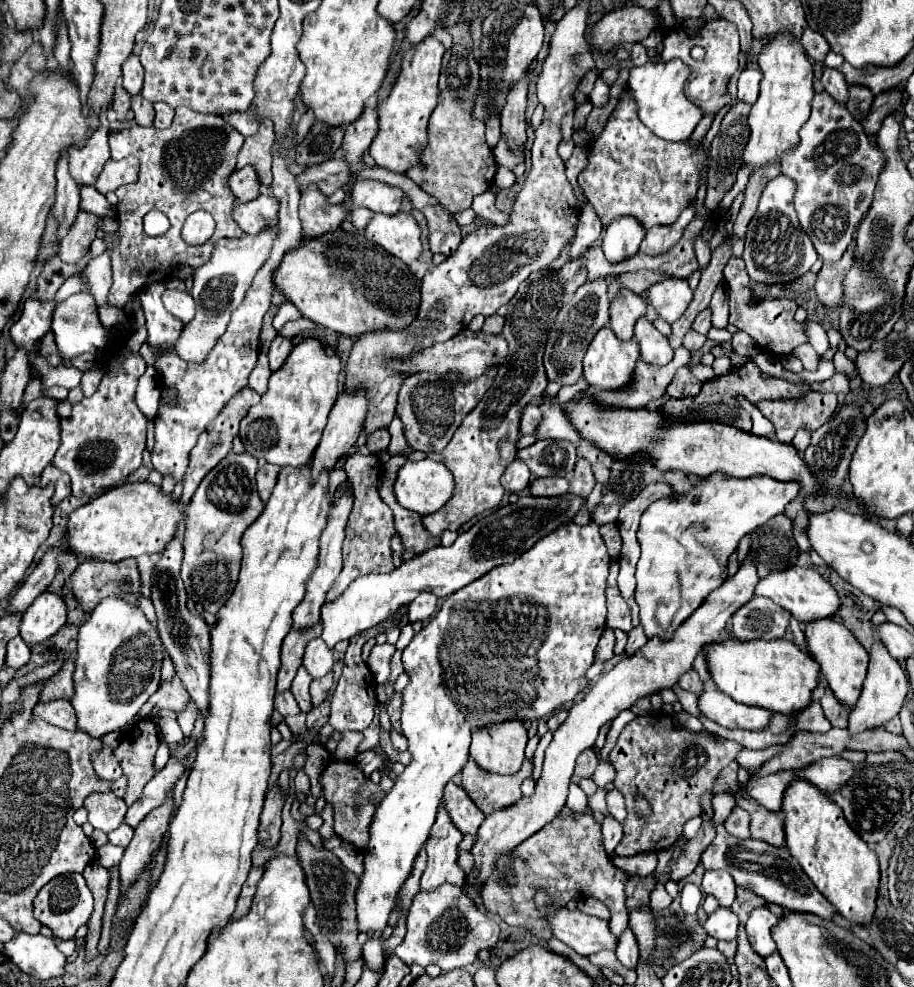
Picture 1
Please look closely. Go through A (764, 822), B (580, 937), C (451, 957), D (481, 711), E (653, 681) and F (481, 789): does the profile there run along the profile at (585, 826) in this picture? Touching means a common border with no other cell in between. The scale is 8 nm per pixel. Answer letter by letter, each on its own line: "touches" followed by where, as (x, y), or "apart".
A: apart
B: touches (542, 910)
C: touches (487, 912)
D: apart
E: touches (519, 845)
F: apart

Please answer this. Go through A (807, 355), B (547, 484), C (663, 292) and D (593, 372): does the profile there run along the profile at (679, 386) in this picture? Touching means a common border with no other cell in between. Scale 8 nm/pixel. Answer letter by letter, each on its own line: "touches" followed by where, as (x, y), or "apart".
A: apart
B: apart
C: apart
D: apart

